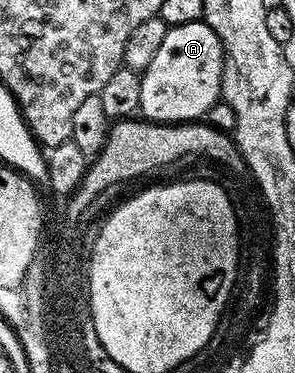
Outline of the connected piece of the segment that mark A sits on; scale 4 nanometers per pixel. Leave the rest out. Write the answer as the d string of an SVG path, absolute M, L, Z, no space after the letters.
M202 21L168 26L165 42L141 72L142 118L156 123L199 121L223 94L223 46L213 29Z

